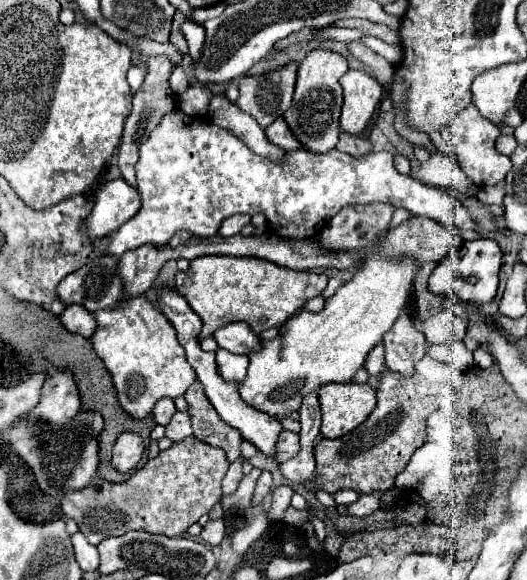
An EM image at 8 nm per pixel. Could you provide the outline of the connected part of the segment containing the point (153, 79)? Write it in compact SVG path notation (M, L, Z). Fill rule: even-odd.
M133 50L133 64L137 62L147 62L149 72L141 84L141 88L133 94L133 108L129 114L129 120L125 122L125 132L119 144L119 156L117 156L117 164L119 164L119 172L125 178L125 182L129 186L135 186L135 164L139 160L139 146L141 142L145 142L145 138L149 138L149 132L159 124L161 116L173 110L173 92L169 86L169 76L173 72L173 64L169 62L169 58L165 56L141 56L137 50Z

